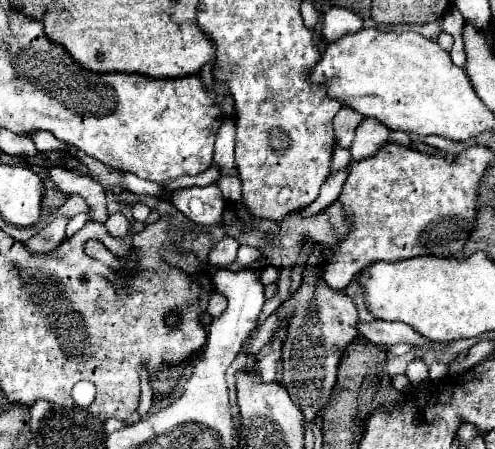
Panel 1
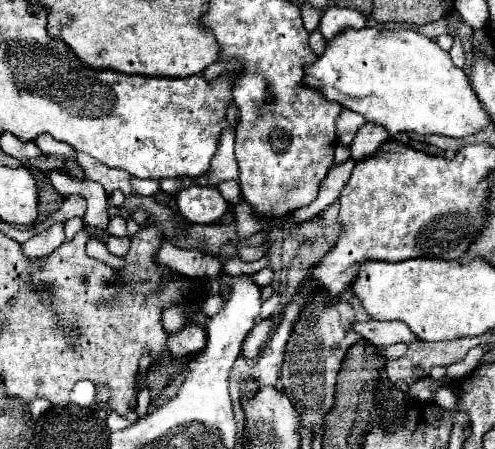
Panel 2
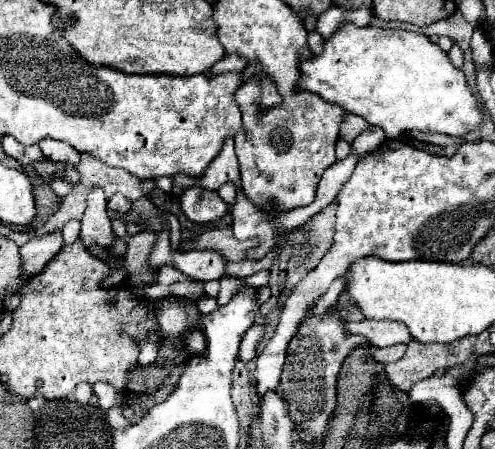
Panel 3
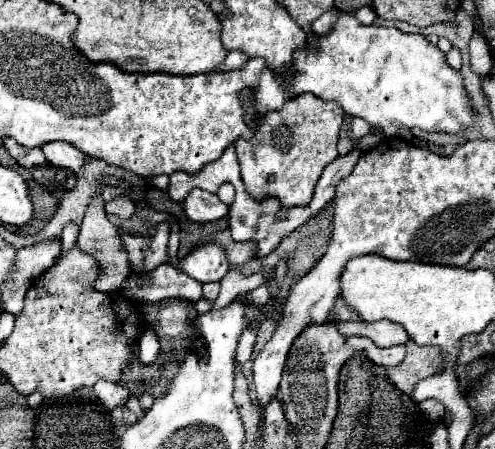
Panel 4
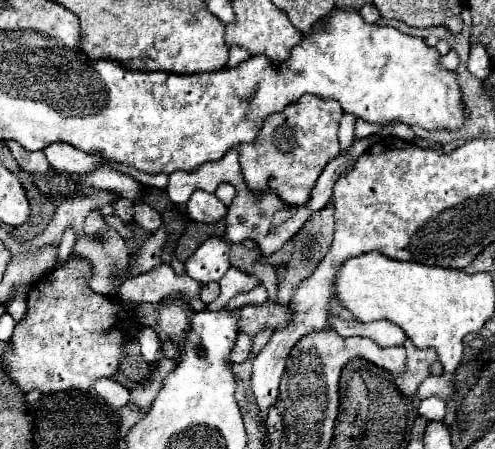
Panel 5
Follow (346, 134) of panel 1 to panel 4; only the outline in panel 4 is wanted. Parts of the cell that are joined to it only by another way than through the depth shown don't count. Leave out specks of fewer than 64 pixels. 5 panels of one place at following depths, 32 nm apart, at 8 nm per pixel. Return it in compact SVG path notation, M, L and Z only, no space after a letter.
M356 116L350 118L350 126L348 128L350 128L350 138L352 140L358 140L360 136L364 136L364 134L368 134L368 132L374 130L374 126L370 126L366 120L356 118Z

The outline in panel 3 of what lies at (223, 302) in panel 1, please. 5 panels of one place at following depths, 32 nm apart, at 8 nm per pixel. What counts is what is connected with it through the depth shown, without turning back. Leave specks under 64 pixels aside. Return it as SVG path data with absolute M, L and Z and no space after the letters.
M204 296L197 301L198 310L203 315L211 314L216 311L220 306L217 298Z

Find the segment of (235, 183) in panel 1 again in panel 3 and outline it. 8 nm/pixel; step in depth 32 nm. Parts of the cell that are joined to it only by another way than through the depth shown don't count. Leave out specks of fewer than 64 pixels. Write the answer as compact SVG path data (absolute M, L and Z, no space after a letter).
M226 182L218 188L218 194L220 198L226 202L228 205L233 205L236 202L236 186L232 182Z

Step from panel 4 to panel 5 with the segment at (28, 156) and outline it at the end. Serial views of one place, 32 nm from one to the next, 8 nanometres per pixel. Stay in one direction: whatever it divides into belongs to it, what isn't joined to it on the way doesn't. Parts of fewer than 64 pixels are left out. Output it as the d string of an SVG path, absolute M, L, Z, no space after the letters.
M8 140L6 146L10 148L12 156L16 158L16 162L20 164L22 170L30 172L30 174L42 174L42 176L52 176L52 168L44 156L42 150L36 152L28 152L26 148L20 148L20 144L16 144L14 140Z

